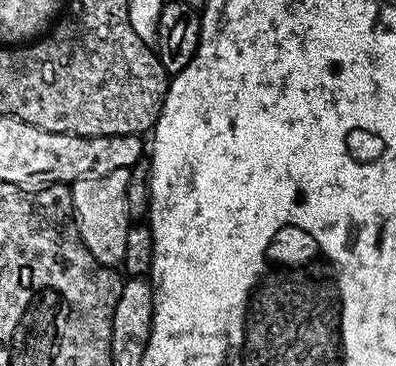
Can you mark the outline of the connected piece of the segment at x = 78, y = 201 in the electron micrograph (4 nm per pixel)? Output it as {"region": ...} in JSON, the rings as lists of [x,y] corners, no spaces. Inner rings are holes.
{"region":[[[116,169],[105,175],[89,175],[71,184],[72,207],[76,210],[76,224],[82,241],[96,260],[107,267],[123,264],[126,253],[126,233],[130,226],[126,205],[126,185],[130,170]]]}

